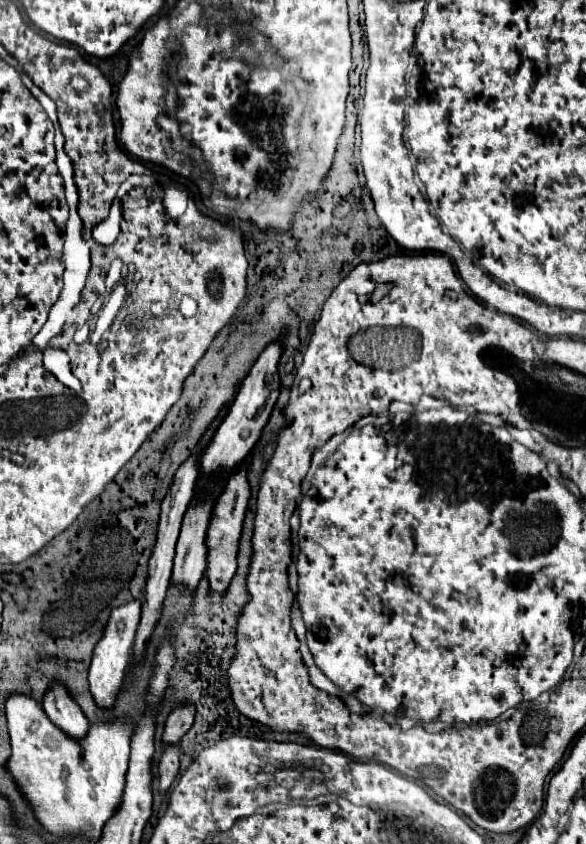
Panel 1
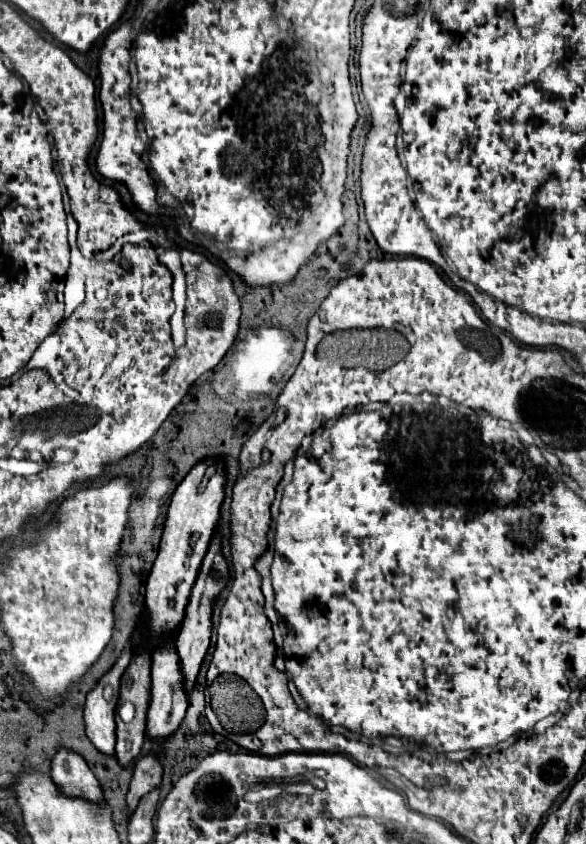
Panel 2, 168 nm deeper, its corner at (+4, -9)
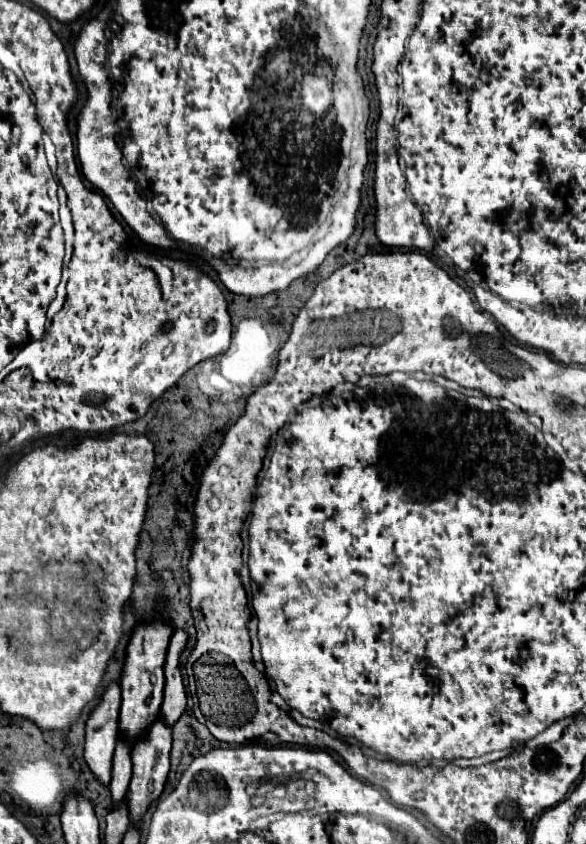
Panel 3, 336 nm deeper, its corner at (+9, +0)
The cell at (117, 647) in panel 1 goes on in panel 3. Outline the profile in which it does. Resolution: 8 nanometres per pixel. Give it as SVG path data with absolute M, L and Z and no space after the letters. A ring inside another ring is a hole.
M111 681L85 723L85 761L101 783L111 781L111 759L119 733L121 689Z

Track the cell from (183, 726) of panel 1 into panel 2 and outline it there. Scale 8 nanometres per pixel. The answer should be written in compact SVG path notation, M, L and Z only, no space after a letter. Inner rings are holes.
M146 754L134 766L134 776L130 780L130 790L126 796L128 814L132 814L138 806L138 800L144 794L156 790L160 786L160 782L162 782L162 762L154 754Z

